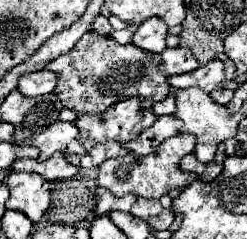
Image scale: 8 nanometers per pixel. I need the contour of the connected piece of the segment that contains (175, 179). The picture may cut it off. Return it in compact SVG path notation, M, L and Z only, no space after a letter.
M177 135L177 137L171 137L169 141L163 141L161 147L157 147L153 153L149 153L145 157L125 155L125 157L107 159L99 167L97 181L101 187L111 191L115 197L123 197L125 193L133 193L133 195L145 197L145 199L159 199L161 195L169 193L171 189L183 189L197 179L195 173L187 173L187 171L179 169L181 157L193 153L193 149L195 149L193 135Z

